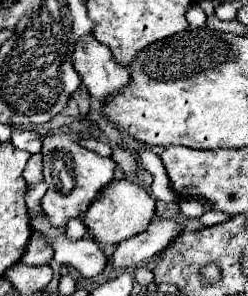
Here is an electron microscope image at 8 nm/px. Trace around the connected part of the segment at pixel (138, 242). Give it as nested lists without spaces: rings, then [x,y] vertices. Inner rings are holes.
[[[154,218],[148,230],[116,246],[112,262],[116,268],[142,266],[154,256],[158,256],[162,250],[166,250],[180,234],[182,234],[182,224],[168,218]]]

